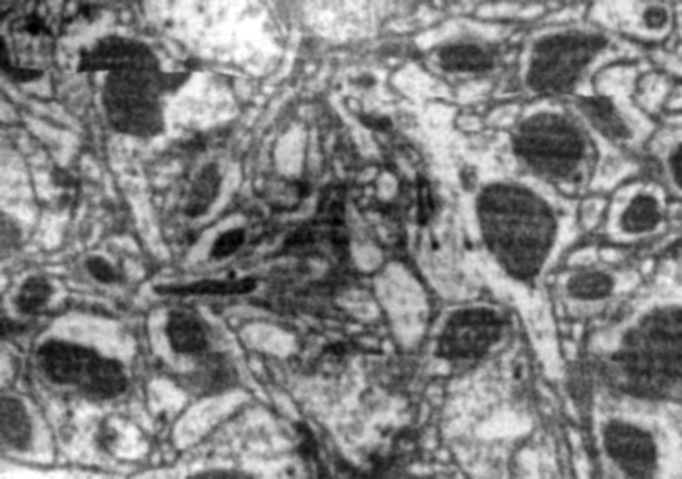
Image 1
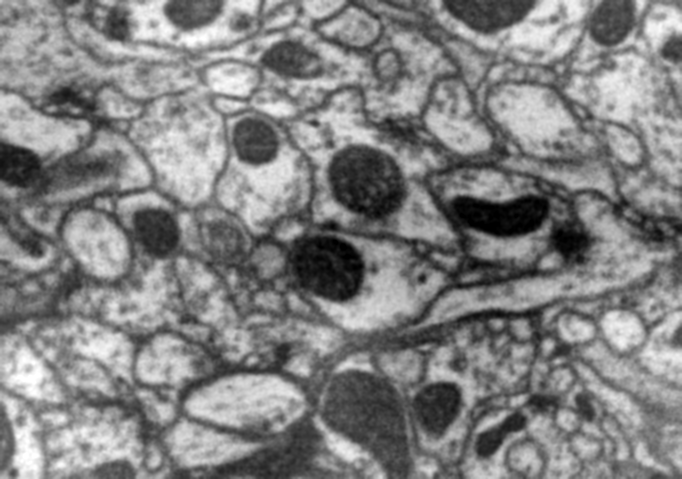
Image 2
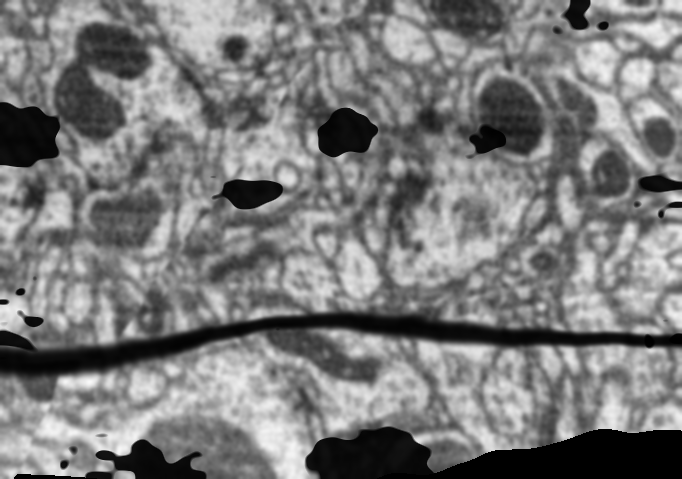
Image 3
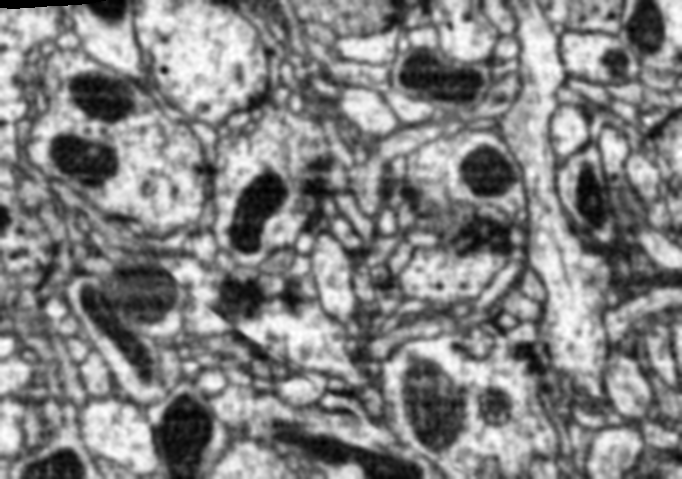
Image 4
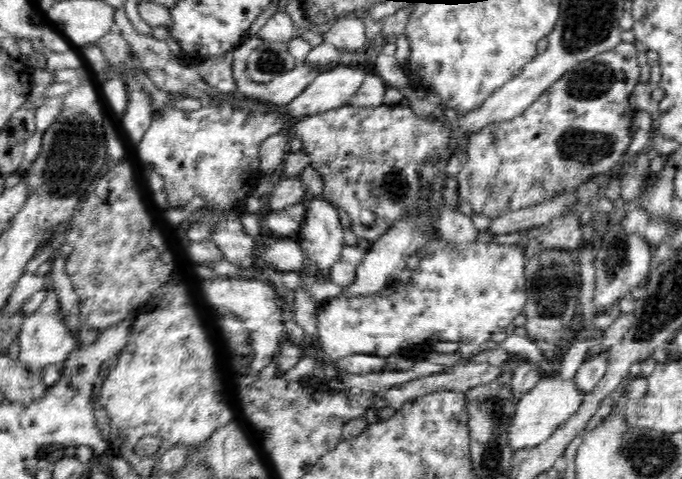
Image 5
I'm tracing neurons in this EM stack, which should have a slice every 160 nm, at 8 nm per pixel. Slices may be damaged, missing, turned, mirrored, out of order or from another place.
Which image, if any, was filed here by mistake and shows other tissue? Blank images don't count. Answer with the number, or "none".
2

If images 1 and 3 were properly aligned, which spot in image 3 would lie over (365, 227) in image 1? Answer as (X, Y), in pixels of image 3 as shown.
(327, 224)

